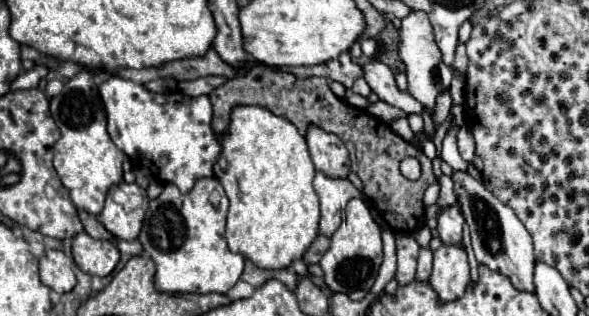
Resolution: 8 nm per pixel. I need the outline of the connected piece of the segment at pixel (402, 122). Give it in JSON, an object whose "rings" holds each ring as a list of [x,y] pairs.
{"rings":[[[397,117],[397,119],[391,123],[391,129],[393,129],[397,135],[407,135],[411,141],[417,137],[417,133],[411,131],[411,127],[409,127],[409,123],[407,123],[405,117]]]}

